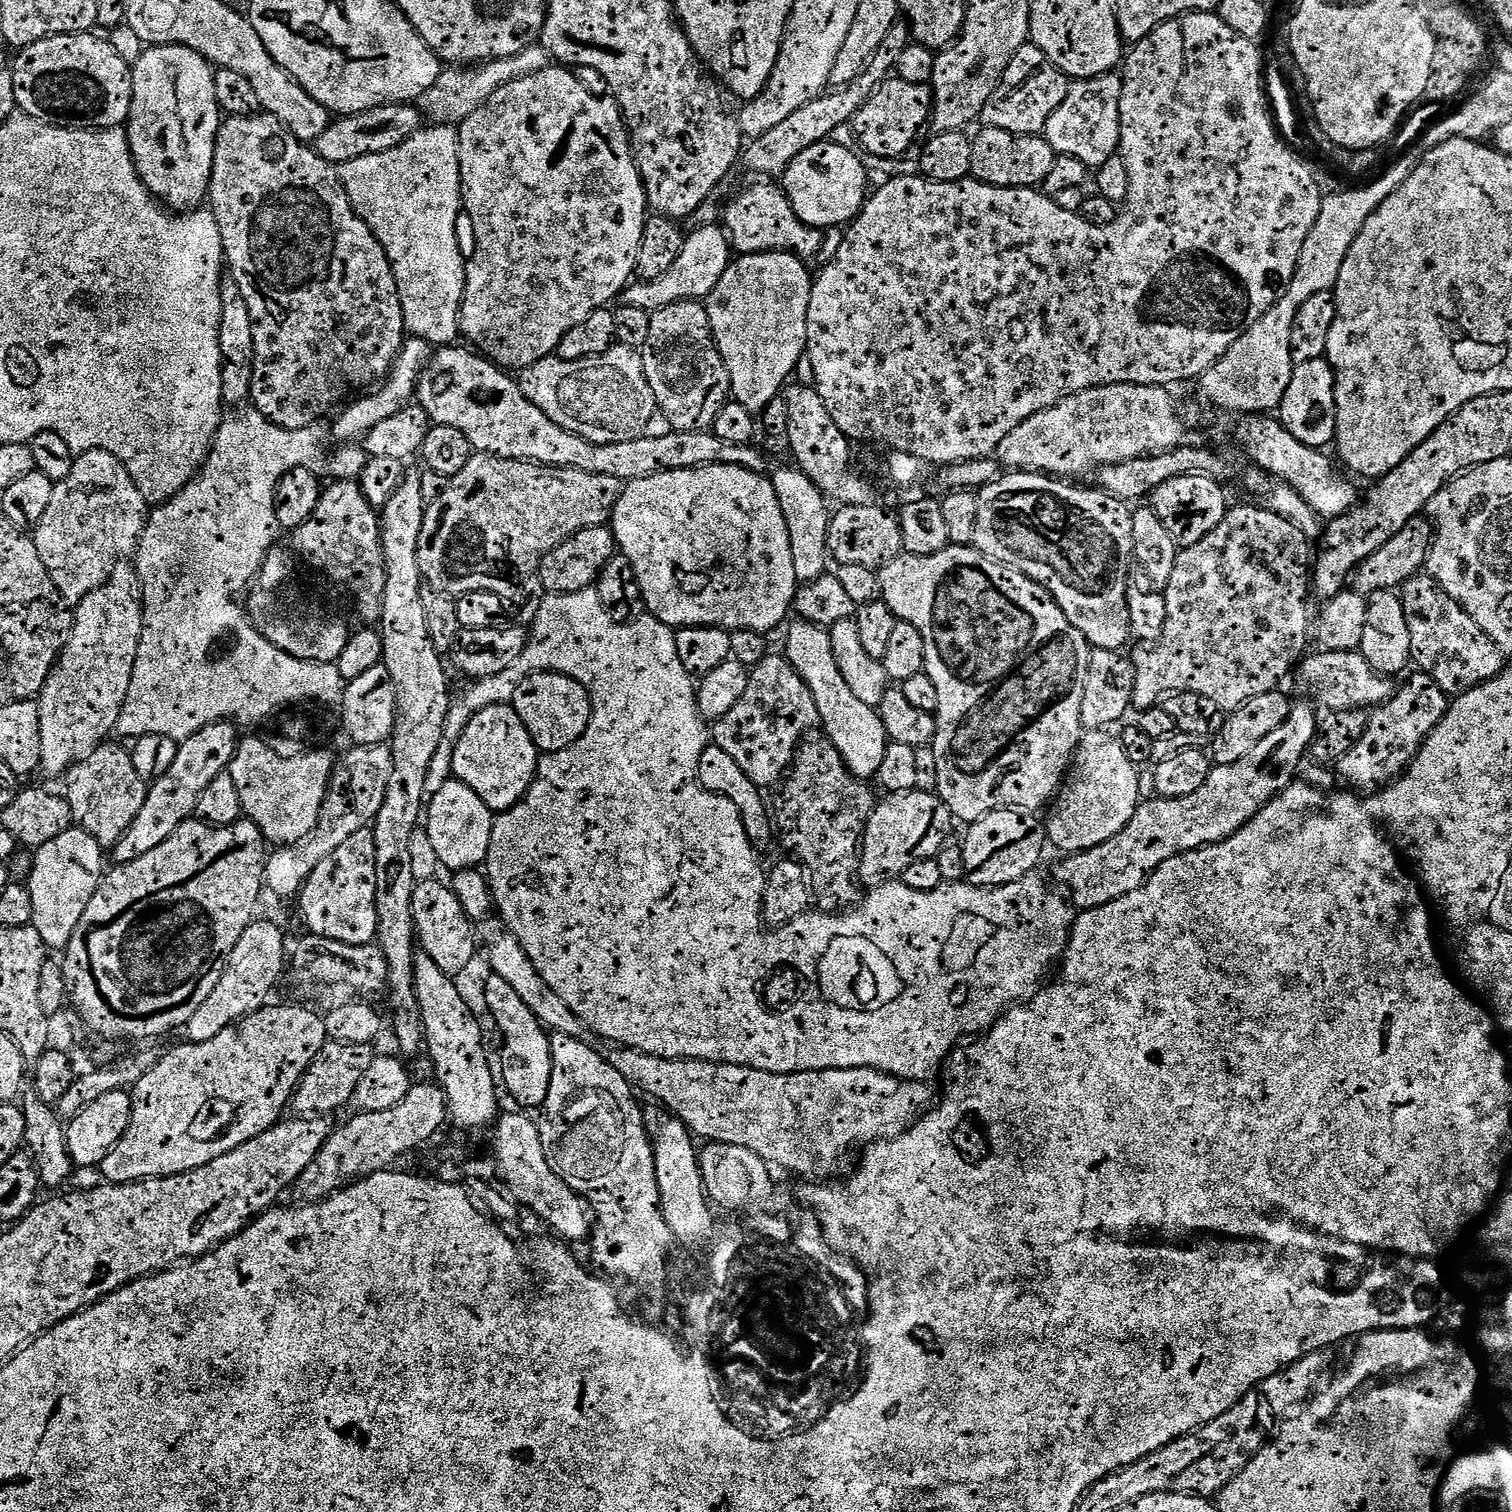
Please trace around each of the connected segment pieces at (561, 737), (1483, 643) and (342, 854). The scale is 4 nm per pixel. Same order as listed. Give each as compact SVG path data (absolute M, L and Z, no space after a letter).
M536 670L528 676L512 692L510 703L522 718L530 738L541 753L557 752L569 748L588 729L592 717L592 703L588 691L574 678L564 676L560 672Z
M1439 590L1431 591L1408 592L1402 596L1406 626L1410 626L1412 660L1443 695L1445 692L1448 698L1455 698L1496 677L1504 668L1506 653L1454 598Z
M363 828L358 830L358 834L350 834L350 838L346 838L338 850L329 856L322 856L299 893L298 901L304 911L305 922L317 932L317 937L339 941L347 946L368 946L376 940L377 890L374 834L368 828Z

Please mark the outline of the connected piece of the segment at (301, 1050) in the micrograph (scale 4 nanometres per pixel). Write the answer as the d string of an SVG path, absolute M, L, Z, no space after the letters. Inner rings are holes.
M288 1004L282 1005L281 1008L272 1007L259 1008L257 1012L250 1014L244 1020L222 1030L222 1034L218 1034L218 1038L210 1038L210 1042L198 1042L197 1044L181 1042L177 1048L170 1049L168 1053L165 1051L161 1055L157 1064L136 1083L135 1088L131 1089L132 1117L129 1128L122 1135L121 1140L106 1154L105 1160L99 1164L98 1172L104 1175L103 1179L107 1183L131 1184L142 1180L151 1180L157 1176L177 1176L183 1172L189 1172L198 1166L206 1166L206 1162L214 1162L214 1158L222 1158L222 1154L242 1146L242 1142L250 1142L250 1138L258 1138L258 1134L262 1134L280 1123L285 1115L284 1107L287 1109L291 1105L292 1097L305 1070L310 1066L310 1062L314 1062L314 1058L322 1050L322 1046L329 1043L329 1038L324 1025L324 1016L321 1013L311 1012L308 1008L291 1008Z

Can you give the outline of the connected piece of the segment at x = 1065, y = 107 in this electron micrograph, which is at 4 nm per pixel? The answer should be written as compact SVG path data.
M1105 74L1071 85L1065 100L1046 122L1042 135L1061 157L1069 156L1091 170L1098 170L1120 146L1120 99L1124 81L1119 75Z

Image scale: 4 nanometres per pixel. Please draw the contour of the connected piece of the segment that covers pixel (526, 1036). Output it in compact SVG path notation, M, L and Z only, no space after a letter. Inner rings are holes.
M495 974L489 977L484 984L484 1004L488 1007L489 1014L496 1019L496 1028L504 1039L504 1061L500 1068L498 1064L503 1091L505 1088L512 1095L512 1100L516 1103L513 1105L524 1110L538 1110L546 1102L546 1094L550 1094L552 1081L552 1042L549 1033L534 1010L530 1010L530 1006L522 1002L522 997L516 993L514 986L506 982L506 978Z

